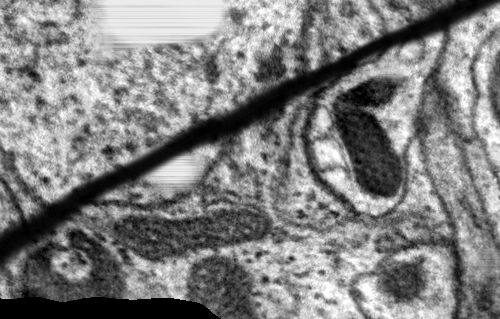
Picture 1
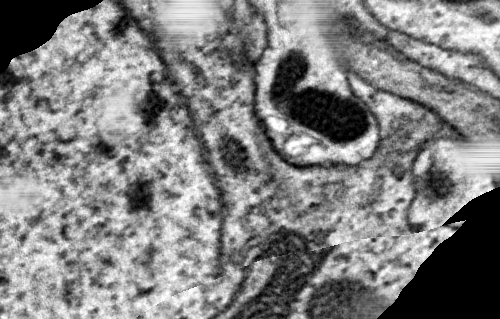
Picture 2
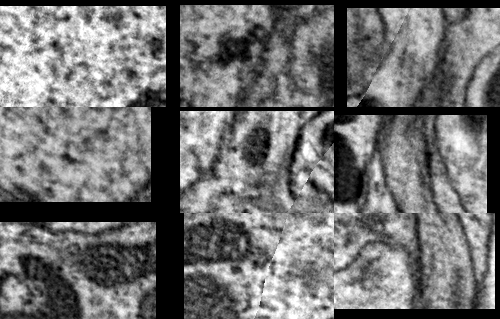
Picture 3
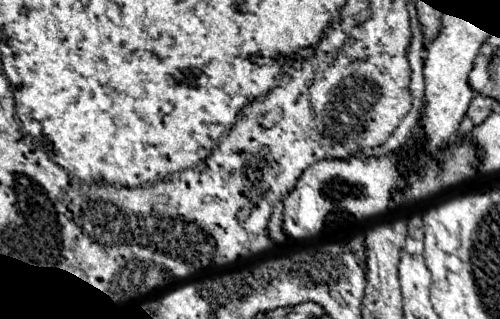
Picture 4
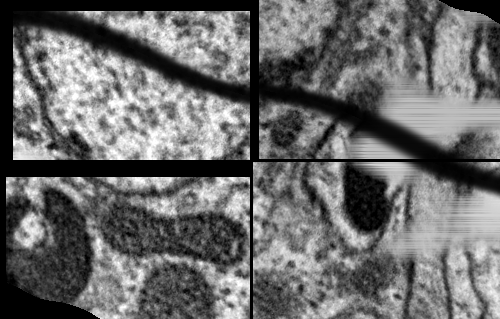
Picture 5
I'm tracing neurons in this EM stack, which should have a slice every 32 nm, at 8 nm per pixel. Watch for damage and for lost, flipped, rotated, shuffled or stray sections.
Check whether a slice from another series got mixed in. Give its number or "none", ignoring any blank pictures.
none

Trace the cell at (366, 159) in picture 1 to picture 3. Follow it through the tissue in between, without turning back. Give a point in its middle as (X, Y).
(334, 132)

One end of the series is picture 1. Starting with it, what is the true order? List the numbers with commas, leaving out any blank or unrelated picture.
1, 2, 3, 5, 4

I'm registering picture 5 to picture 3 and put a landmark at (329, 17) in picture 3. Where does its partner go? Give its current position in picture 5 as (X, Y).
(378, 63)

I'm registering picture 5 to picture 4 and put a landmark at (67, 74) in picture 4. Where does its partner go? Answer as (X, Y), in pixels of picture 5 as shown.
(94, 69)

